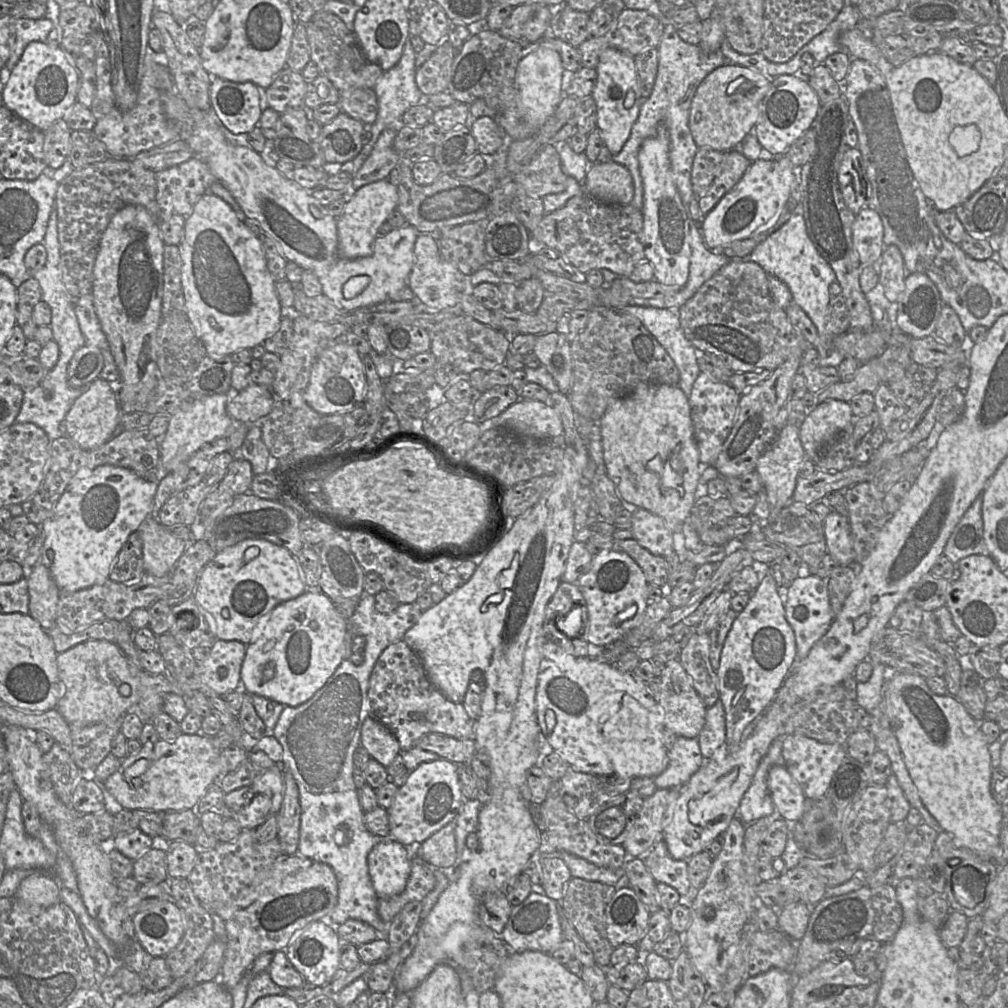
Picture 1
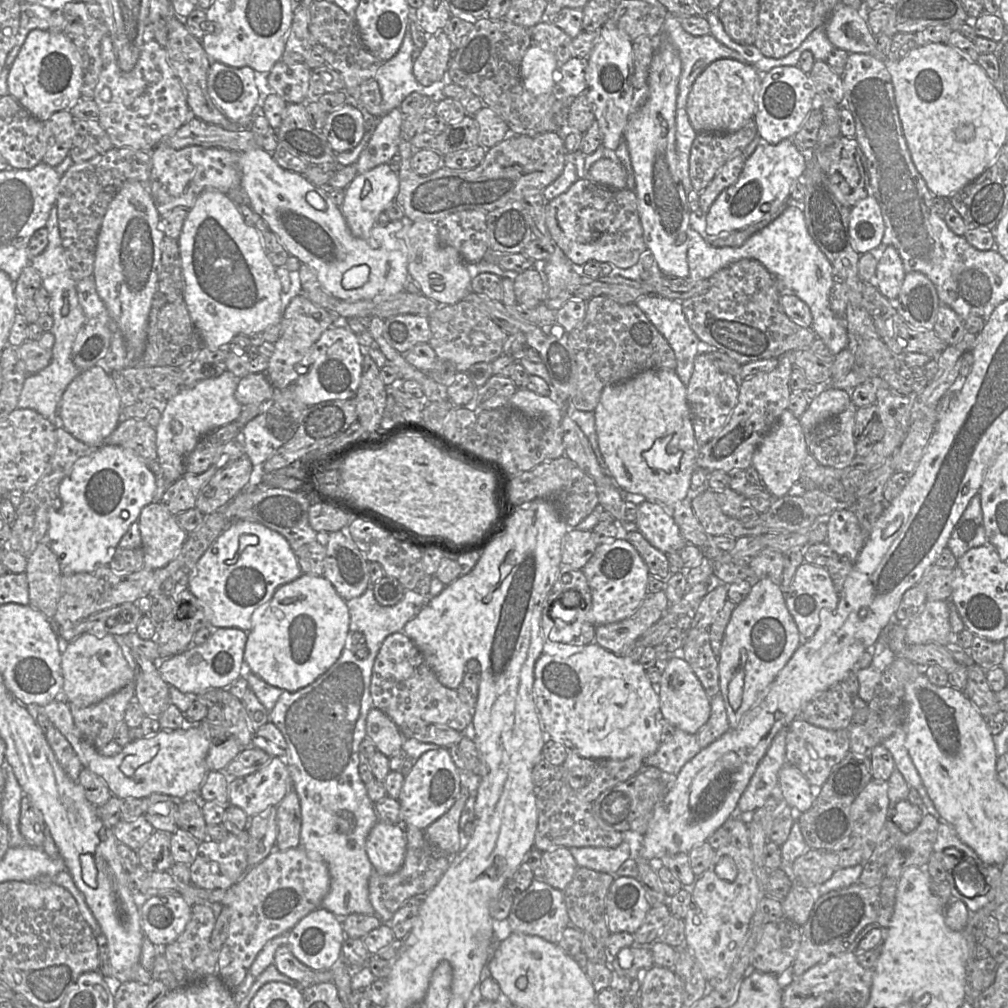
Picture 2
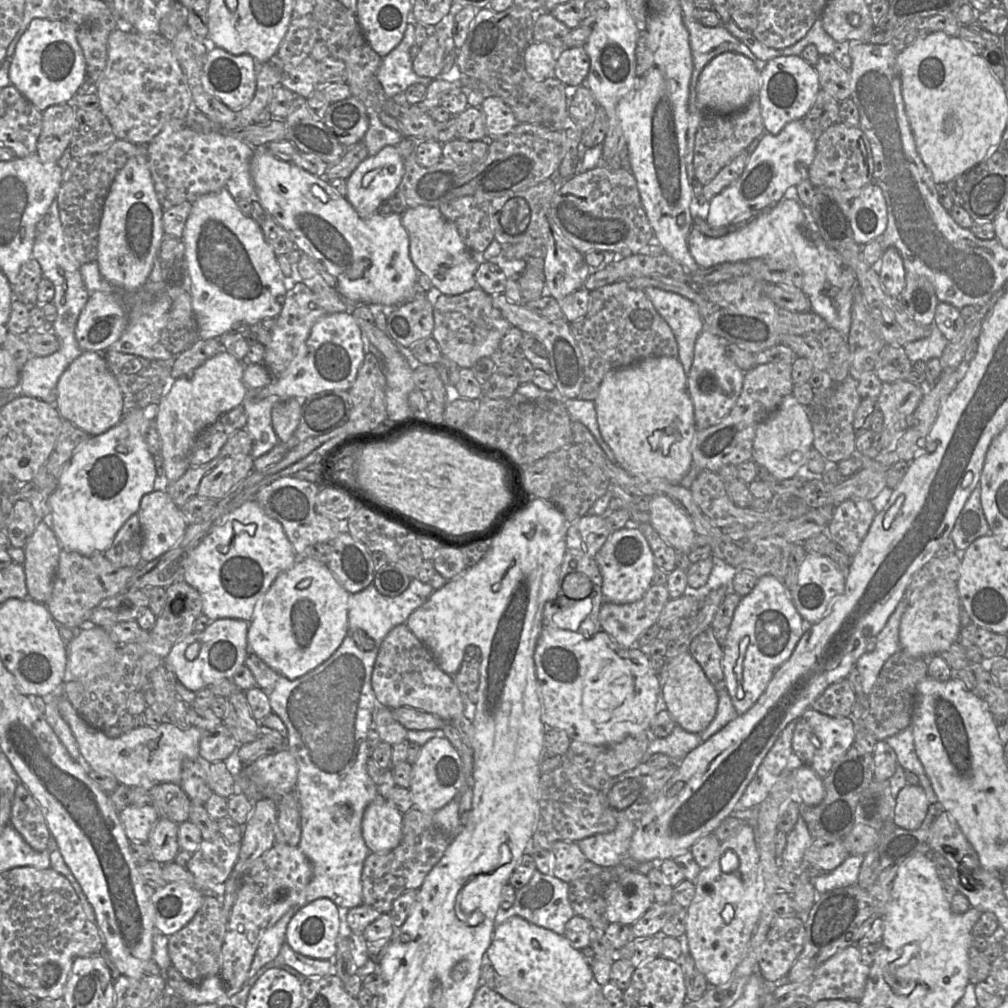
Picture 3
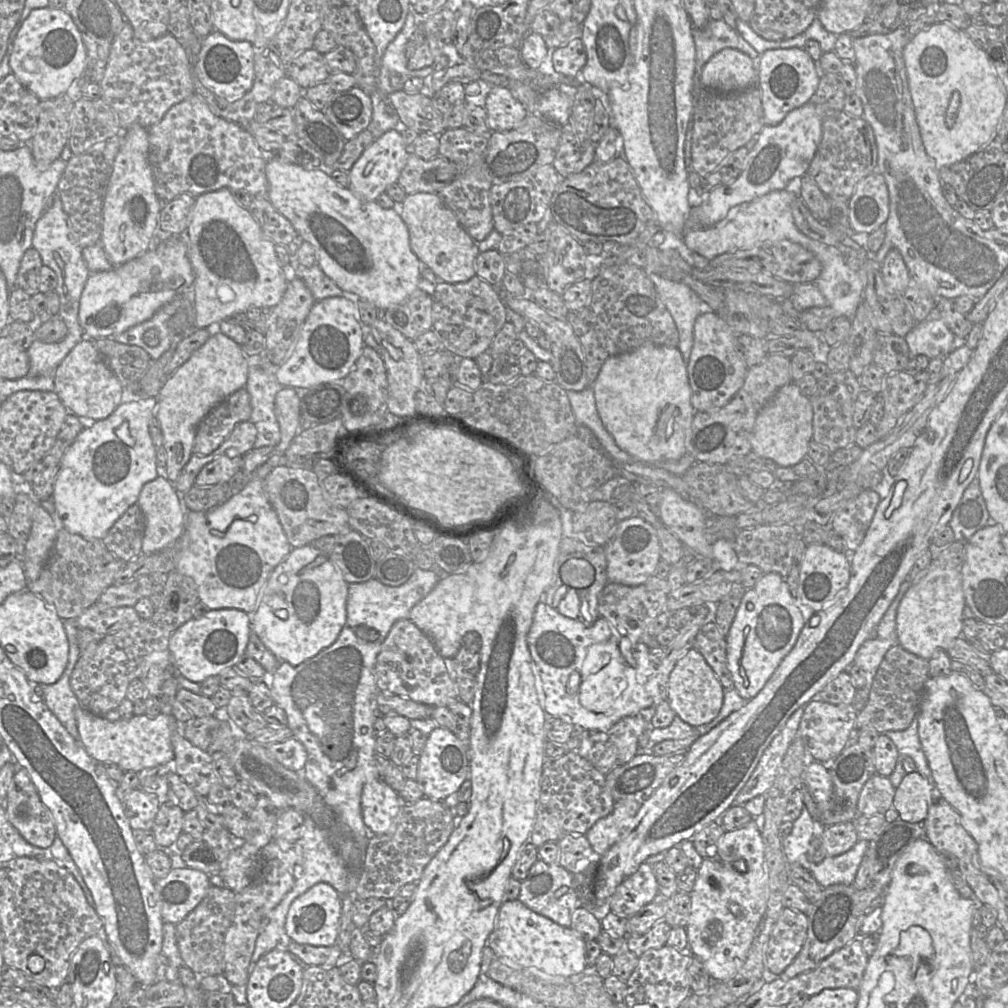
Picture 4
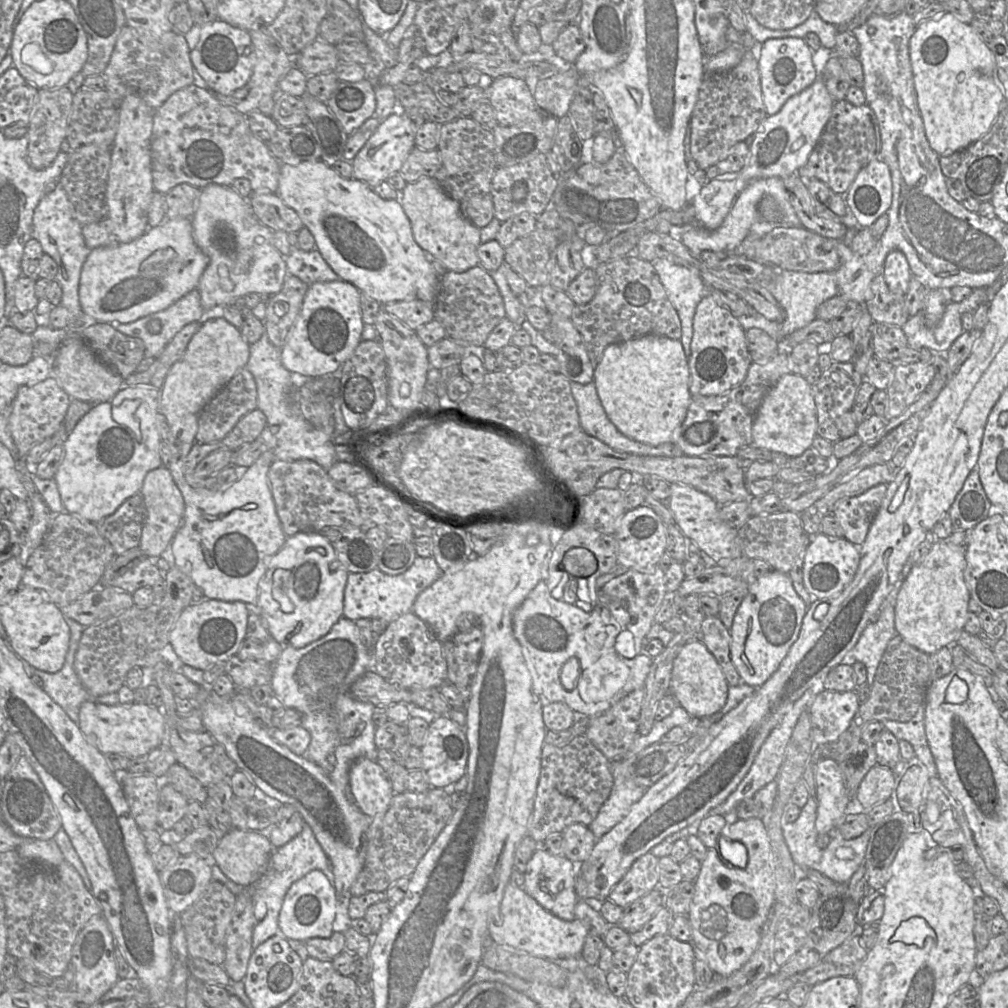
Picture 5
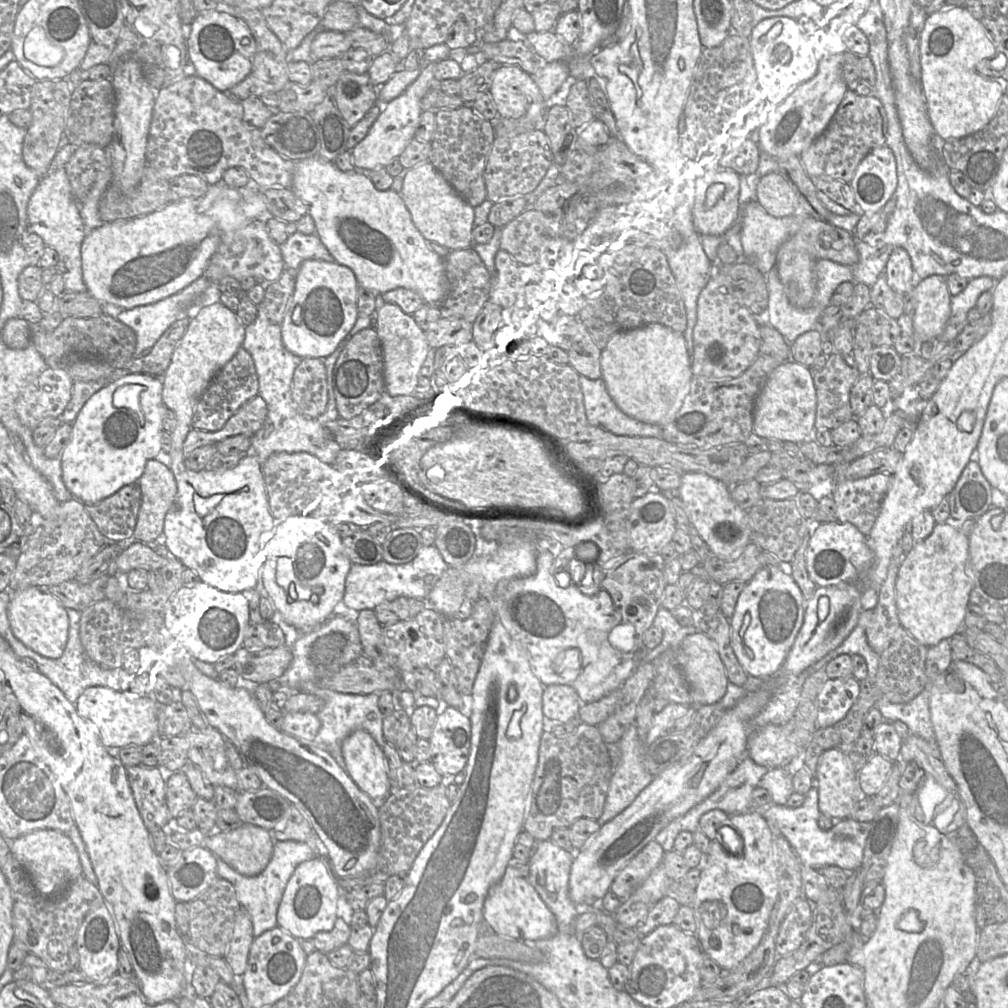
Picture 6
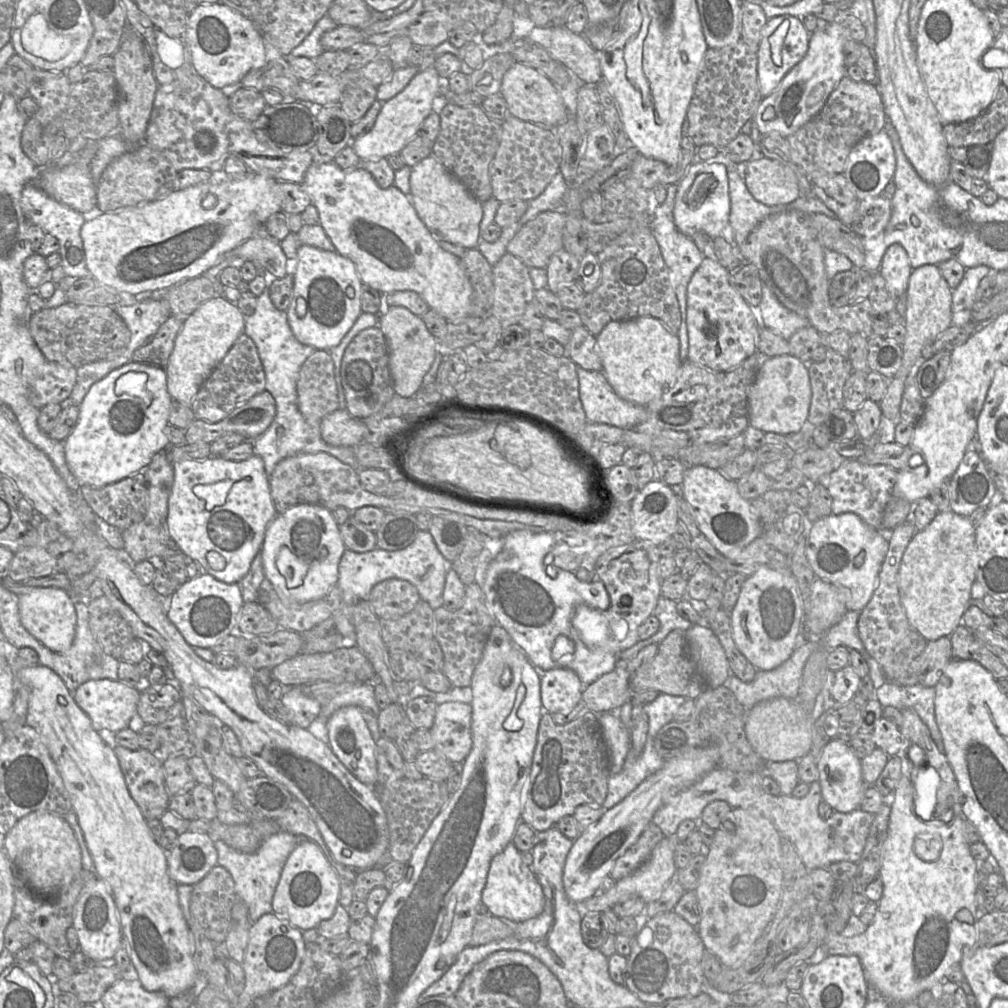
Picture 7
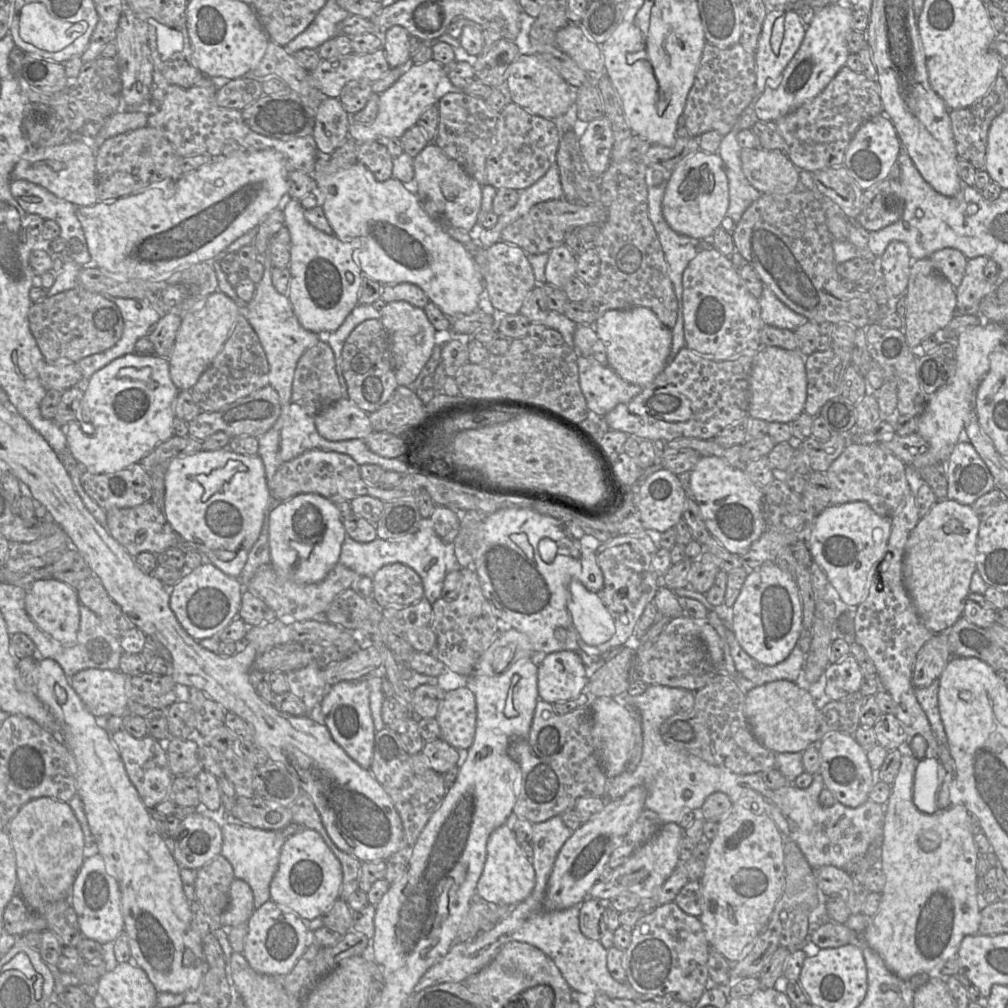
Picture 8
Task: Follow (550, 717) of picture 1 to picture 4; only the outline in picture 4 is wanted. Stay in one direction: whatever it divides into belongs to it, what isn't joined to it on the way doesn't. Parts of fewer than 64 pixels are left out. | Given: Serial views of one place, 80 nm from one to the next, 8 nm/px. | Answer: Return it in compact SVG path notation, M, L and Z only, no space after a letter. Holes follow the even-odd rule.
M544 600L537 604L528 633L528 647L533 660L535 684L542 682L545 693L546 715L567 716L575 726L581 729L606 731L621 719L654 707L653 699L646 691L646 684L656 667L649 659L649 648L643 641L632 645L634 663L631 664L620 652L620 639L608 621L601 616L592 626L587 627L579 620L562 615ZM573 672L579 672L581 675L580 687L576 693L567 690L567 682Z

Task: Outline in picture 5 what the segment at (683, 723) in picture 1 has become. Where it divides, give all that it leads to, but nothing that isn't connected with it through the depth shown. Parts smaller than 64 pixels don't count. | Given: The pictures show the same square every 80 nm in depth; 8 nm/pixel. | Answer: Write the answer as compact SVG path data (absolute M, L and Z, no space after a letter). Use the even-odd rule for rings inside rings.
M697 639L683 646L674 660L670 682L670 694L678 705L698 719L711 716L724 706L728 687L720 666L703 642Z

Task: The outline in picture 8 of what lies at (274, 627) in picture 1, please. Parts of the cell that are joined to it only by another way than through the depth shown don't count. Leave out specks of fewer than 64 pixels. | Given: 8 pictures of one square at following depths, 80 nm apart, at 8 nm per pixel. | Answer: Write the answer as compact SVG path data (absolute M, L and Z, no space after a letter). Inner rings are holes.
M299 494L288 501L277 502L269 514L270 563L280 577L297 584L312 584L322 581L339 563L345 537L346 531L336 503L319 494Z

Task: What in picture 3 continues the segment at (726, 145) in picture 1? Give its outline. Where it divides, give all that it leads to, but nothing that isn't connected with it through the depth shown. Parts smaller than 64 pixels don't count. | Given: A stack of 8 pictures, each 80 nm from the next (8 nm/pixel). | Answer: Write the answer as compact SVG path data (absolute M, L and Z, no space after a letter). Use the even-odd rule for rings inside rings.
M724 52L713 58L702 70L696 85L698 108L703 112L730 114L745 107L757 96L761 85L760 69L746 56Z

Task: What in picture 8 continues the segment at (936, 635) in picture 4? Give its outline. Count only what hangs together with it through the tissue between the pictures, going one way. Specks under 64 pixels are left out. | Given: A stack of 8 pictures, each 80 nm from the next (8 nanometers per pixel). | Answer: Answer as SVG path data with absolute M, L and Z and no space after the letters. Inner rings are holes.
M946 498L938 500L909 535L903 559L904 584L918 615L933 634L947 632L963 614L976 570L979 523L971 505Z

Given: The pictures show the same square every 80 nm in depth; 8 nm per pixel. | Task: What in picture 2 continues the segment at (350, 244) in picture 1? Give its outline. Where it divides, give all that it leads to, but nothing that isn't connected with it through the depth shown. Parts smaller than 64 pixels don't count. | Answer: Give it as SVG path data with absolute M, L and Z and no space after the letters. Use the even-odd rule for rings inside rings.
M390 163L357 174L345 189L345 199L341 206L342 214L353 236L367 239L371 229L377 224L379 215L395 201L399 191L399 176Z

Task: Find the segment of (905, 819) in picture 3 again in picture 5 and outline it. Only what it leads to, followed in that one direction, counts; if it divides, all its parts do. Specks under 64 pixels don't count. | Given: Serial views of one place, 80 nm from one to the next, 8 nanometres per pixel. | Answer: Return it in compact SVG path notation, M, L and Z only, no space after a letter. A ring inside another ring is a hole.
M923 764L908 768L896 788L898 810L906 814L919 812L930 791L929 774Z

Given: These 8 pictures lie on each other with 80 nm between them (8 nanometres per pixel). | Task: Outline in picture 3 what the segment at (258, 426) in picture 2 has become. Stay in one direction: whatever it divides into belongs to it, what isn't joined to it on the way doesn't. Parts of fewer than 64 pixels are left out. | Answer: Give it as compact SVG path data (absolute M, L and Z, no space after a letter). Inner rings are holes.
M246 393L242 405L247 414L245 429L252 441L250 456L253 459L269 452L279 443L272 425L272 408L281 400L283 399L270 395L253 401Z

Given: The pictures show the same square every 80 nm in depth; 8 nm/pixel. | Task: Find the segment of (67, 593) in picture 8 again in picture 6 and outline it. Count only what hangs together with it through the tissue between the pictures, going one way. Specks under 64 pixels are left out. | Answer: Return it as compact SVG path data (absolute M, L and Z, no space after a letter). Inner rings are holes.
M38 587L12 591L8 605L8 619L13 635L27 648L49 659L59 659L63 655L69 640L70 621L68 609L54 595L42 592Z

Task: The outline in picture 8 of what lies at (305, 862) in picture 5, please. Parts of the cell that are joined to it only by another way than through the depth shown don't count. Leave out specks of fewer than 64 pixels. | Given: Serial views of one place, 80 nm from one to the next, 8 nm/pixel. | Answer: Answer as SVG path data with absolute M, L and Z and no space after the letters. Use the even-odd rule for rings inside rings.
M223 819L220 854L231 864L234 877L245 881L251 887L254 909L271 899L270 884L278 868L281 848L286 839L298 829L295 824L289 824L282 830L264 831L233 819Z

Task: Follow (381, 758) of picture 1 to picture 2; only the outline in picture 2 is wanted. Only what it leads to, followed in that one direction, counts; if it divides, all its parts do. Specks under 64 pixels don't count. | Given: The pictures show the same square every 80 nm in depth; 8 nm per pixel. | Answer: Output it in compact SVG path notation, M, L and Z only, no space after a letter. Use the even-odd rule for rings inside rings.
M372 708L368 713L366 733L374 742L377 751L389 758L402 748L405 741L399 727L378 708Z

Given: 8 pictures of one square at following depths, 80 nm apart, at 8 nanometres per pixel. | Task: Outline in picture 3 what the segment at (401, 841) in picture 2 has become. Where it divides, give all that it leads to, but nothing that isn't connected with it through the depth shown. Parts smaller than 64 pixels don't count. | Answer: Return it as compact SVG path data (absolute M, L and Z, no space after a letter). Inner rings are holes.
M377 795L366 807L362 819L362 833L370 852L386 853L395 849L402 839L402 813L397 807Z

